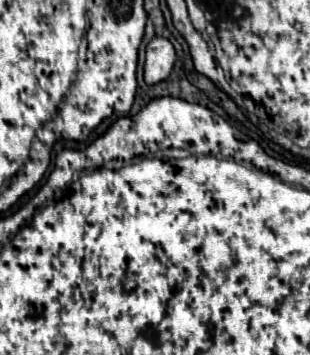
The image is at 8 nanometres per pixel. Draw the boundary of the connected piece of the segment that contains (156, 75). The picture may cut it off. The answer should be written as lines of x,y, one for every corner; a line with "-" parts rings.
154,37
146,45
146,61
144,61
144,81
148,85
164,81
176,61
176,51
172,43
164,37

